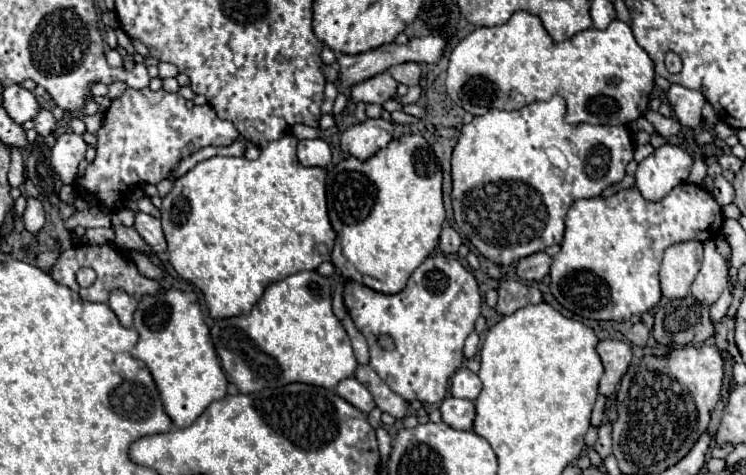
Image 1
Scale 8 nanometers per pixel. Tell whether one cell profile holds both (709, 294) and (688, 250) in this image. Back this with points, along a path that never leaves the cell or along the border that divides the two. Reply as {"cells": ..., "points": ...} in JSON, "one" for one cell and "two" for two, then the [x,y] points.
{"cells":"two","points":[[690,294],[691,285],[693,284],[693,281],[695,280],[697,273],[699,273],[699,269],[701,268],[701,261],[704,255],[703,242]]}

